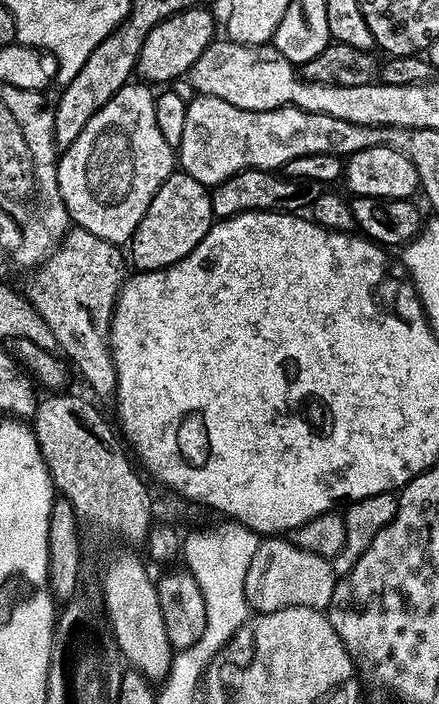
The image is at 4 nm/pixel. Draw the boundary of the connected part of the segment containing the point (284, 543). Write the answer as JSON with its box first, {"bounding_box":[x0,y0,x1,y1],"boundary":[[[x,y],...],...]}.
{"bounding_box":[246,538,338,614],"boundary":[[[268,538],[261,543],[258,554],[254,554],[250,574],[246,574],[248,607],[256,614],[291,608],[326,610],[332,604],[337,583],[338,577],[329,561],[298,550],[291,539]]]}

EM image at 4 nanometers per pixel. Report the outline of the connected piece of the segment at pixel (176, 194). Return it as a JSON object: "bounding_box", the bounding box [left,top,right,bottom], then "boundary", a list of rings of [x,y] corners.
{"bounding_box":[130,171,213,274],"boundary":[[[187,171],[173,174],[158,190],[146,218],[142,218],[138,226],[136,237],[132,239],[130,260],[133,265],[136,263],[135,271],[140,274],[158,272],[182,263],[213,230],[212,200],[213,193],[202,182],[190,178]]]}

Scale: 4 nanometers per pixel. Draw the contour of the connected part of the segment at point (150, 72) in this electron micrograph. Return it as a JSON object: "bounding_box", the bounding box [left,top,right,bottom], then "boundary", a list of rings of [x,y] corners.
{"bounding_box":[137,8,216,84],"boundary":[[[202,8],[185,9],[178,15],[161,22],[144,39],[142,54],[137,64],[137,77],[146,84],[166,84],[184,75],[189,75],[205,50],[215,41],[216,22],[213,16]]]}

